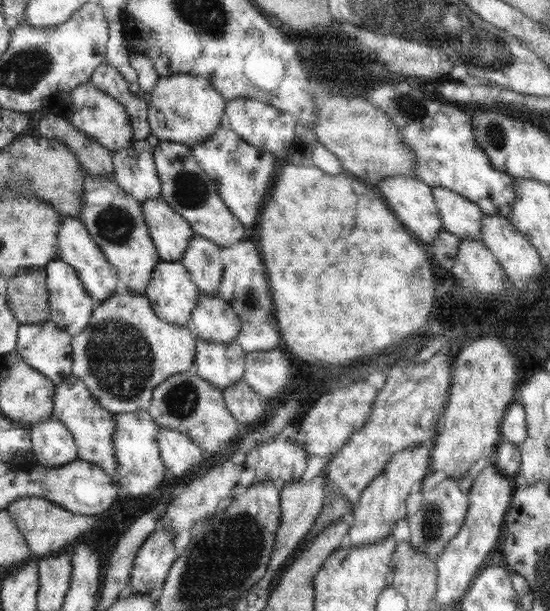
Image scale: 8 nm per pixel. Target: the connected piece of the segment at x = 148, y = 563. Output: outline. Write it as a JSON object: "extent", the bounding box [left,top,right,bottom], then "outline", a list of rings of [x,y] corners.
{"extent":[129,528,175,593],"outline":[[[158,528],[152,532],[137,551],[129,575],[129,588],[139,593],[149,593],[148,588],[163,587],[174,560],[175,533]]]}

